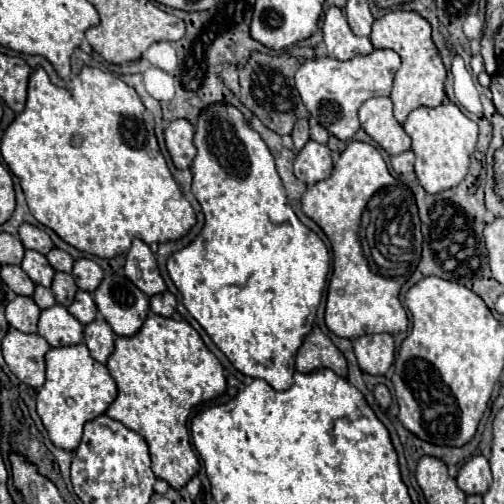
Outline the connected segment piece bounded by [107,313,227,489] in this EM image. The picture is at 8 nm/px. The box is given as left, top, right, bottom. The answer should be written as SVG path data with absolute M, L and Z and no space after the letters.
M149 313L143 327L133 337L117 337L115 349L107 359L107 369L117 383L117 399L107 407L111 419L121 421L125 427L137 431L149 445L151 469L159 479L165 479L173 489L185 487L185 483L199 471L199 461L189 443L187 417L199 403L211 401L225 391L225 375L219 359L205 347L199 333L183 319L163 317Z

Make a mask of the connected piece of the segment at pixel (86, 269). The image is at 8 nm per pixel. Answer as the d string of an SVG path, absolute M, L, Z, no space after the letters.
M83 257L83 259L75 261L71 275L73 275L79 289L83 289L87 293L93 293L103 279L103 269L95 261Z

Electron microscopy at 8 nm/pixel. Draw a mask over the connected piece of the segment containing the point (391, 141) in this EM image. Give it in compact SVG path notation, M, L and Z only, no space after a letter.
M389 97L367 99L359 109L361 129L389 155L399 155L411 149L411 139L393 117L393 103Z

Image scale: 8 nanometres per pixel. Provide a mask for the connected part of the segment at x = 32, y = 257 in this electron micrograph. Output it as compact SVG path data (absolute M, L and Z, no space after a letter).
M27 249L27 251L25 251L25 257L23 257L23 263L21 263L21 269L29 275L29 279L31 279L35 285L51 287L51 281L53 281L55 271L53 271L53 267L47 263L47 257L45 257L45 255Z

